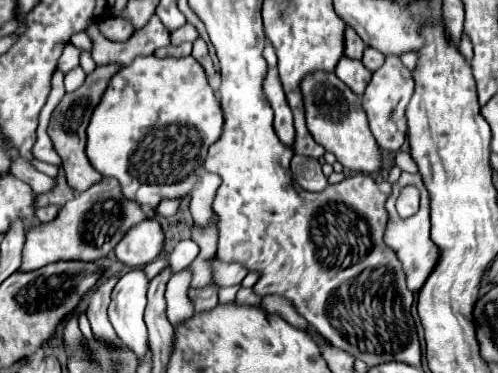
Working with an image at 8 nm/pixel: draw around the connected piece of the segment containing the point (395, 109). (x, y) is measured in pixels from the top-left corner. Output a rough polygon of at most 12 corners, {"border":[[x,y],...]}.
{"border":[[388,55],[362,107],[380,149],[406,139],[412,73]]}

